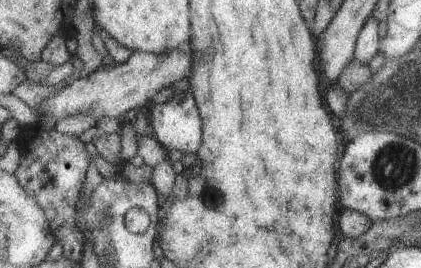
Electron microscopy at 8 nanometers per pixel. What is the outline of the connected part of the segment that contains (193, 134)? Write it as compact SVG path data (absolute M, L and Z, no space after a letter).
M175 91L172 99L150 107L148 121L152 137L168 152L177 150L183 154L197 154L202 145L202 120L190 91Z

